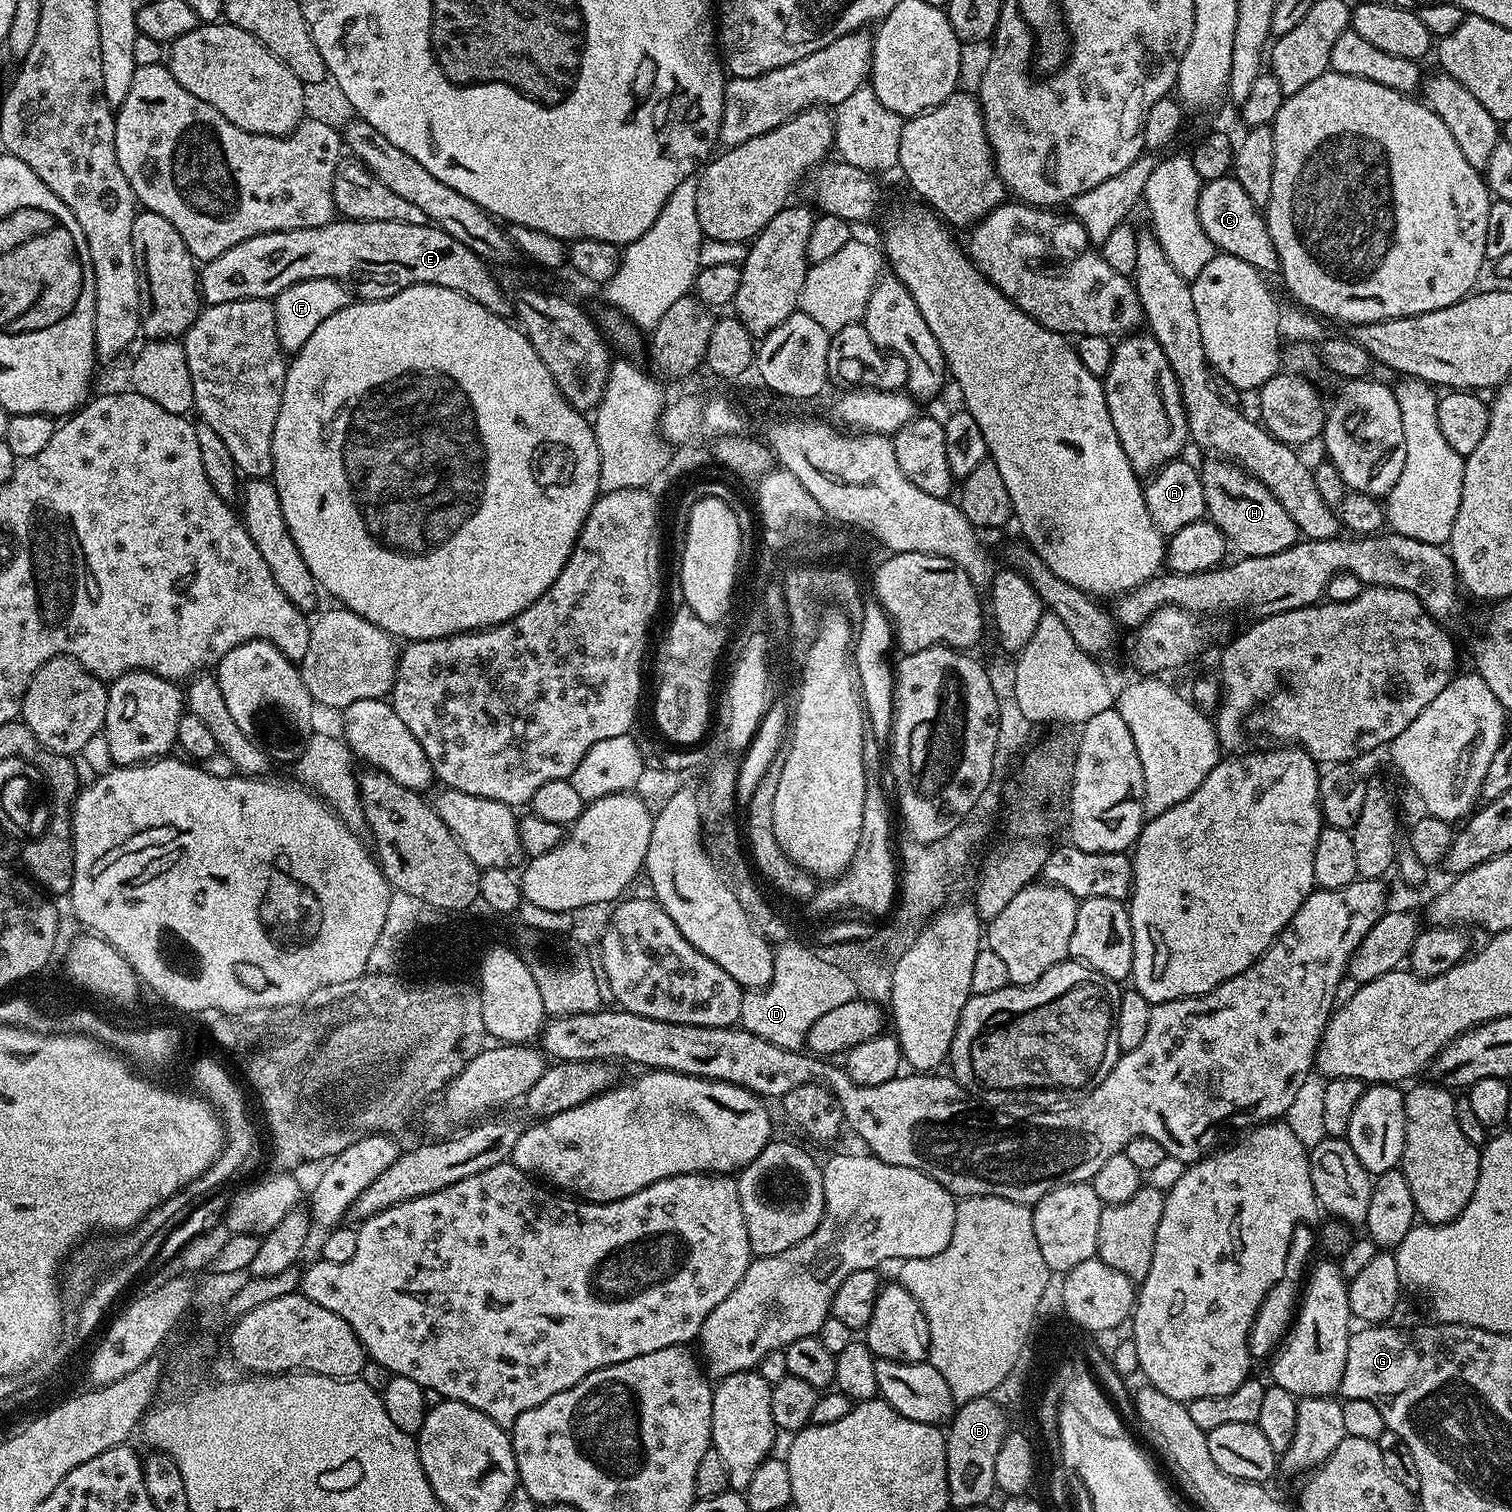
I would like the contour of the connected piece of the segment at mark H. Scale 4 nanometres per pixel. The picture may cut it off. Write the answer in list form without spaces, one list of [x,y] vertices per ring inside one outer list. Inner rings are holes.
[[[1208,458],[1200,468],[1202,490],[1208,507],[1206,516],[1224,535],[1227,543],[1240,551],[1241,557],[1269,556],[1297,543],[1294,518],[1282,510],[1282,502],[1238,464],[1223,458]]]

